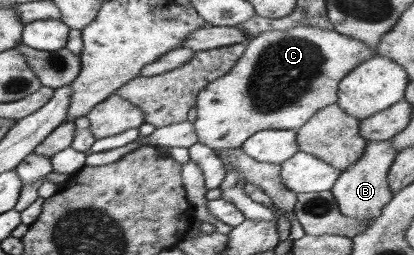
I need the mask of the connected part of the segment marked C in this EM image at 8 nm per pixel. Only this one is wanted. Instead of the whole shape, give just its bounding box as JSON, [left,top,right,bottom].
[193,25,374,149]

